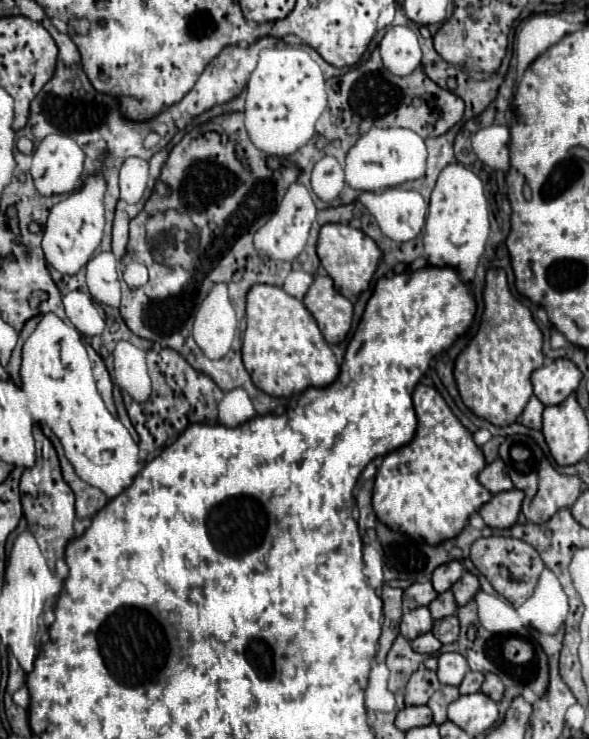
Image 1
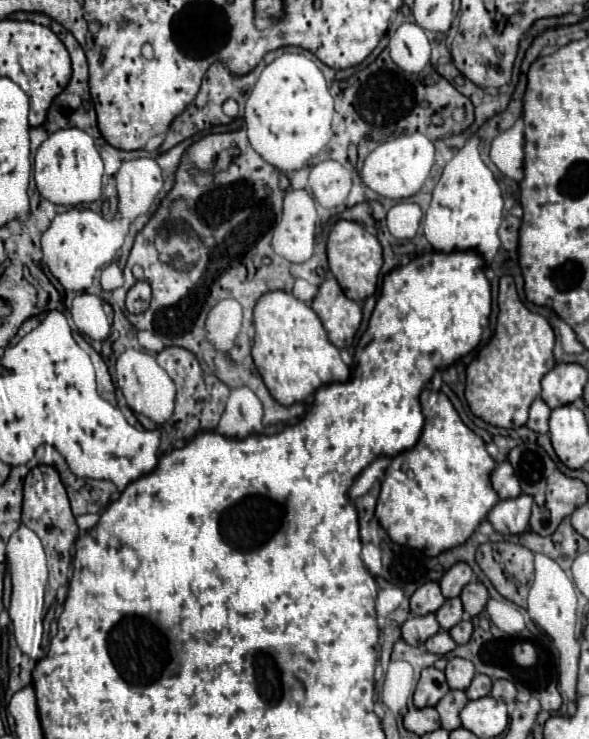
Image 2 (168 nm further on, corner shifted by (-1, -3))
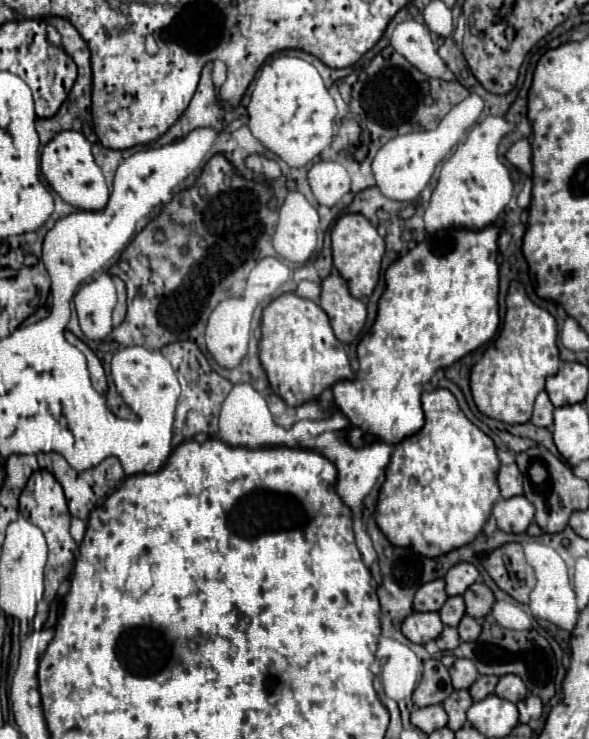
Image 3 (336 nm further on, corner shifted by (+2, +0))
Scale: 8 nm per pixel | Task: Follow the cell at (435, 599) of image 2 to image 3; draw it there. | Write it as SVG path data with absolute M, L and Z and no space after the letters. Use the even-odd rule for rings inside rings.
M435 579L435 581L429 581L417 589L413 609L415 611L439 611L445 601L447 601L445 581Z

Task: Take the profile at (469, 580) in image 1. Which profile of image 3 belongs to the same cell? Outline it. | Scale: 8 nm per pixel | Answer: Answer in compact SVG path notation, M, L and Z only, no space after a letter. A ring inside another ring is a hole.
M485 583L471 585L471 589L467 589L467 593L463 593L463 599L467 605L467 615L471 615L471 617L485 617L495 603L495 597Z

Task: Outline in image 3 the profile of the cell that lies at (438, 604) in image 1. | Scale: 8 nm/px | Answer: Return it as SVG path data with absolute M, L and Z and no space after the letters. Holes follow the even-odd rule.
M449 597L449 599L445 601L445 605L441 607L439 615L441 615L443 625L457 627L457 623L461 621L461 617L465 615L465 603L463 603L463 597Z

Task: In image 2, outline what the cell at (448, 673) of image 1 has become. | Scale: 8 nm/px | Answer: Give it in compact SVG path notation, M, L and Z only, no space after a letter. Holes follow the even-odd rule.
M464 658L448 660L446 680L448 680L448 686L452 690L466 690L470 686L474 674L476 674L476 670L474 670L474 664L470 660L464 660Z

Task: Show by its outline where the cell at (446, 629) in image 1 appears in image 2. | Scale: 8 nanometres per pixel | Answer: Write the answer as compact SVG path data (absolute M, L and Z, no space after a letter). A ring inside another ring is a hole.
M466 618L466 620L462 620L460 624L456 624L456 626L450 630L450 636L452 636L458 644L466 644L466 642L470 640L470 636L472 636L472 620Z

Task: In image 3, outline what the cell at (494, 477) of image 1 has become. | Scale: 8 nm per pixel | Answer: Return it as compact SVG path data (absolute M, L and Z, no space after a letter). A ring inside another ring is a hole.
M515 463L501 465L497 481L499 481L499 487L501 487L501 495L505 499L523 495L523 477L521 477L521 473L519 473L519 469L517 469Z

